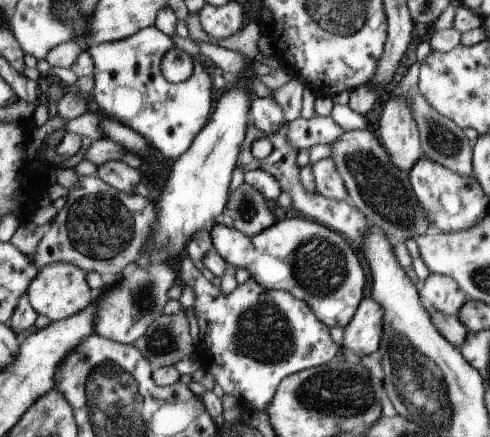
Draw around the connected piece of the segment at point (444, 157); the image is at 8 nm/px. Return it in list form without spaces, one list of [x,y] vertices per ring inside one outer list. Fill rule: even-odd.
[[[413,62],[407,68],[407,72],[403,74],[403,77],[394,90],[391,92],[386,91],[385,95],[388,95],[388,93],[397,96],[401,95],[408,102],[413,120],[417,122],[423,157],[427,157],[430,161],[436,162],[458,175],[469,177],[472,174],[472,145],[452,120],[442,117],[435,112],[427,104],[425,98],[421,96],[421,93],[418,91],[419,65],[420,63]]]

